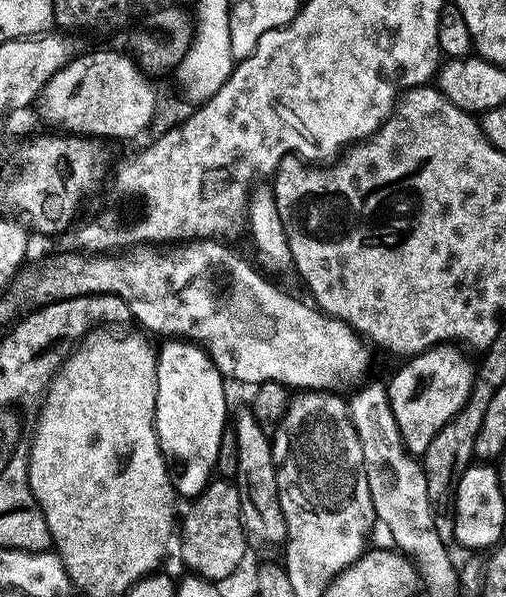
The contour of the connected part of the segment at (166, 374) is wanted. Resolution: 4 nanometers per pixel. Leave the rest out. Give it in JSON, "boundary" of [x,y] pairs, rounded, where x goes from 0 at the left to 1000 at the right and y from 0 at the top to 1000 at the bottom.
{"boundary":[[[326,570],[326,573],[308,588],[310,598],[310,682],[306,683],[306,710],[310,712],[310,735],[318,745],[318,759],[332,764],[330,786],[342,804],[342,819],[352,829],[358,827],[366,838],[379,838],[389,829],[405,822],[405,816],[413,812],[423,799],[421,779],[429,774],[429,765],[437,760],[437,739],[449,734],[449,700],[445,707],[445,645],[447,635],[429,621],[429,611],[415,603],[411,591],[395,578],[383,576],[372,570]]]}

